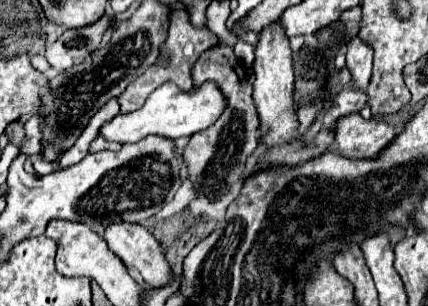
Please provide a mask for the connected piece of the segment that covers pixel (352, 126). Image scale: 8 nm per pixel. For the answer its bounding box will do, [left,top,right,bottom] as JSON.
[337,113,395,159]

